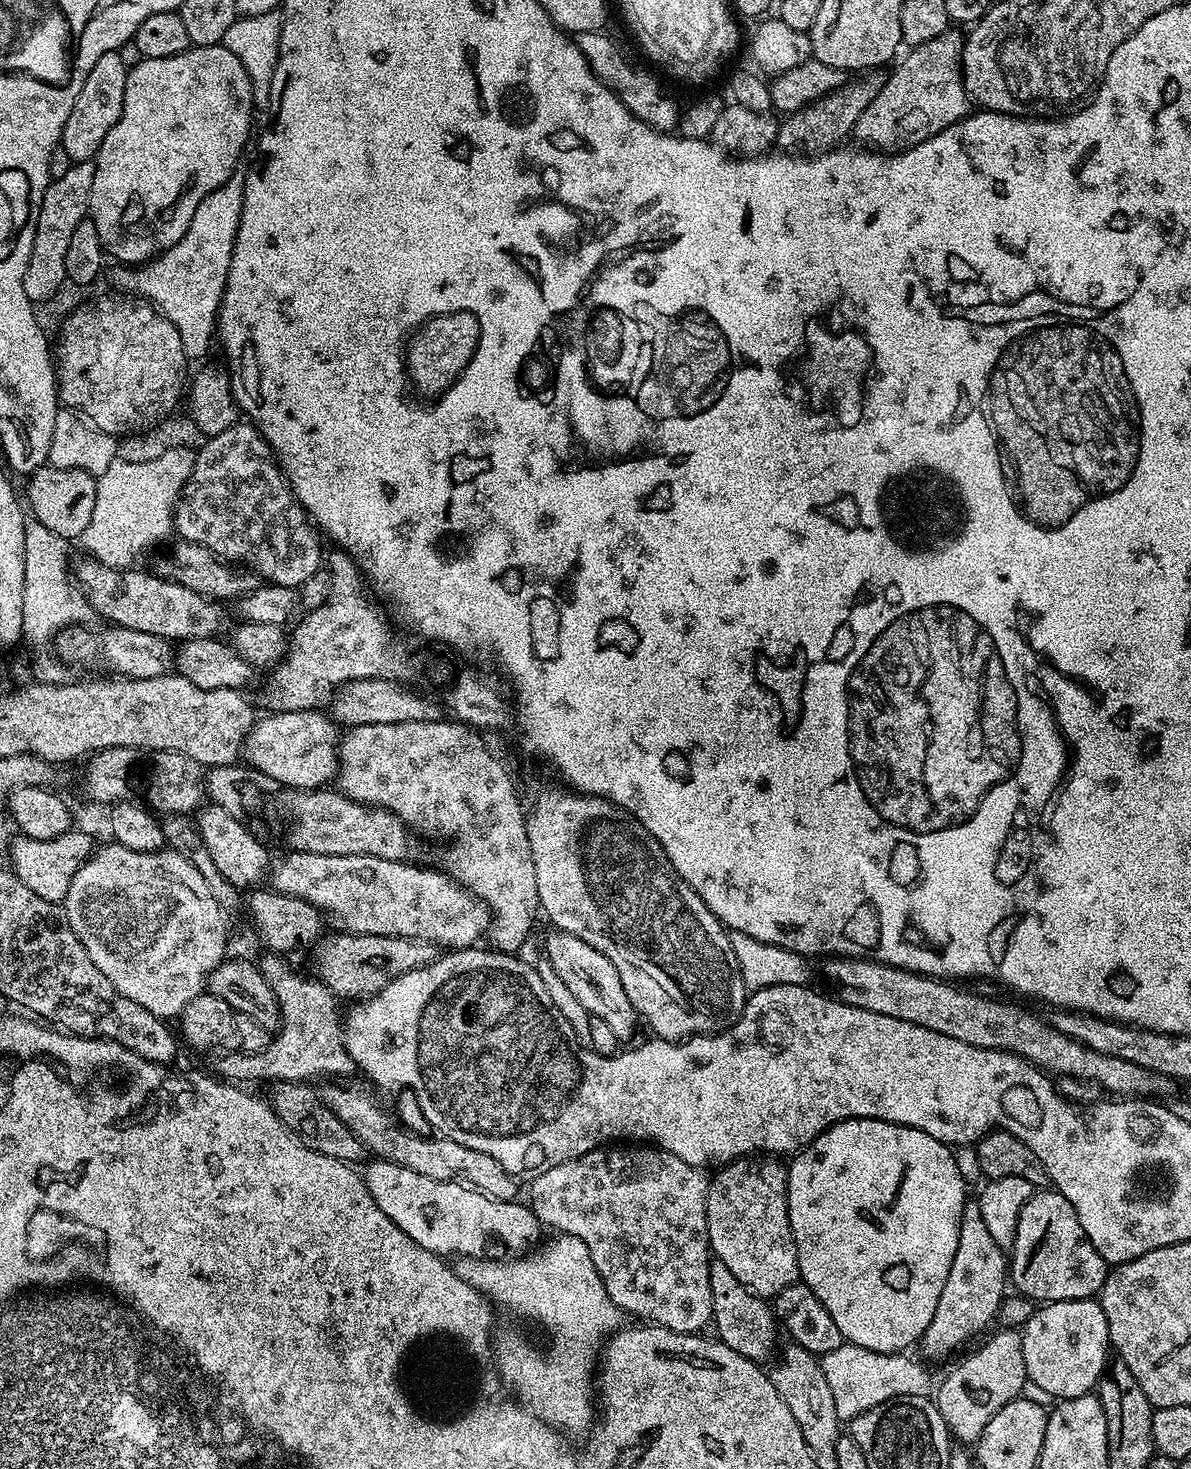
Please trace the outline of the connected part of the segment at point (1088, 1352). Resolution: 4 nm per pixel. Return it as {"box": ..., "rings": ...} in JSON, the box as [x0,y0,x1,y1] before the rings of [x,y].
{"box":[1022,1299,1110,1401],"rings":[[[1099,1299],[1053,1300],[1037,1307],[1022,1325],[1022,1358],[1026,1358],[1026,1374],[1031,1387],[1041,1388],[1048,1396],[1056,1396],[1057,1401],[1087,1396],[1100,1383],[1104,1375],[1106,1361],[1110,1356],[1106,1314]]]}

